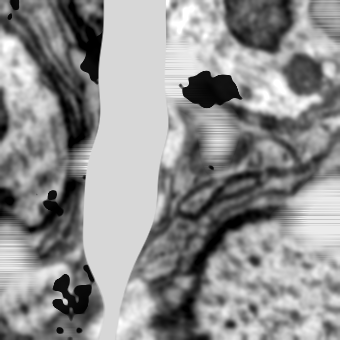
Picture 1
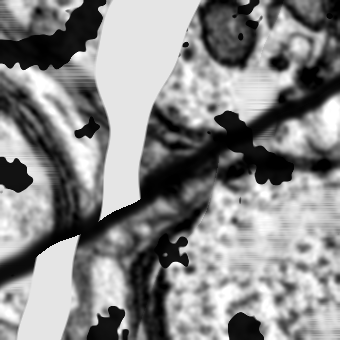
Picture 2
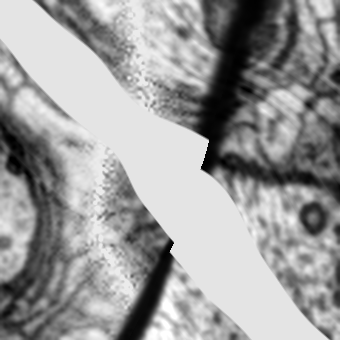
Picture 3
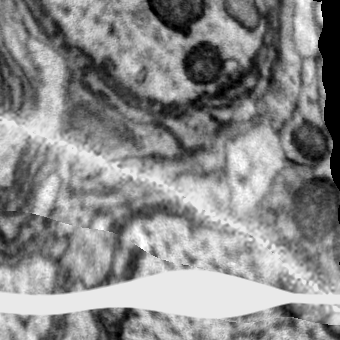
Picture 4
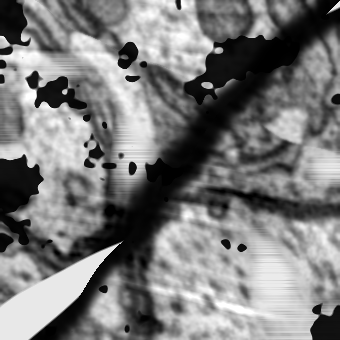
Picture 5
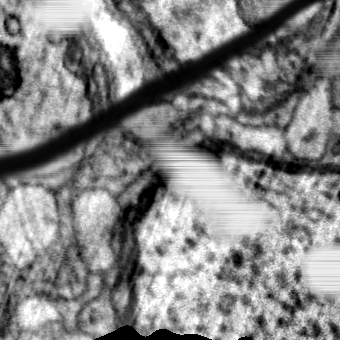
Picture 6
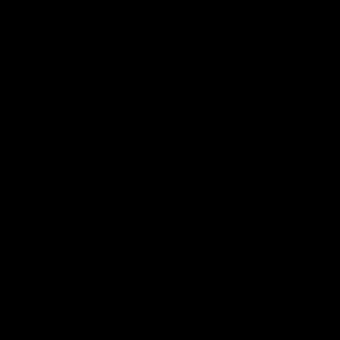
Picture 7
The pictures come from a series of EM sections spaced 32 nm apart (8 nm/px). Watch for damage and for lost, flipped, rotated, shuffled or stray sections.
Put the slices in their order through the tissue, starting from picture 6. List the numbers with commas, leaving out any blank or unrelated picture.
6, 5, 3, 2, 1, 4

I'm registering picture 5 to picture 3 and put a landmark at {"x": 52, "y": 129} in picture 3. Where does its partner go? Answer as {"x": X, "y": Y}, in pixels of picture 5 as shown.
{"x": 111, "y": 70}

